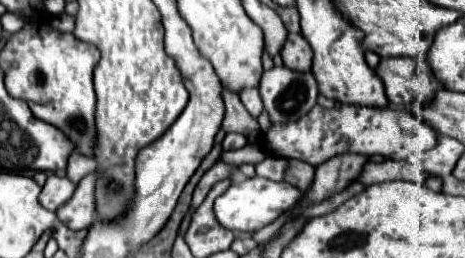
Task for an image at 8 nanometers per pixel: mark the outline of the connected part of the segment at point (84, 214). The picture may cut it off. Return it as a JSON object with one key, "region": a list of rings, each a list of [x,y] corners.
{"region":[[[87,174],[75,188],[73,196],[57,208],[57,218],[71,230],[81,230],[95,220],[95,174]]]}

